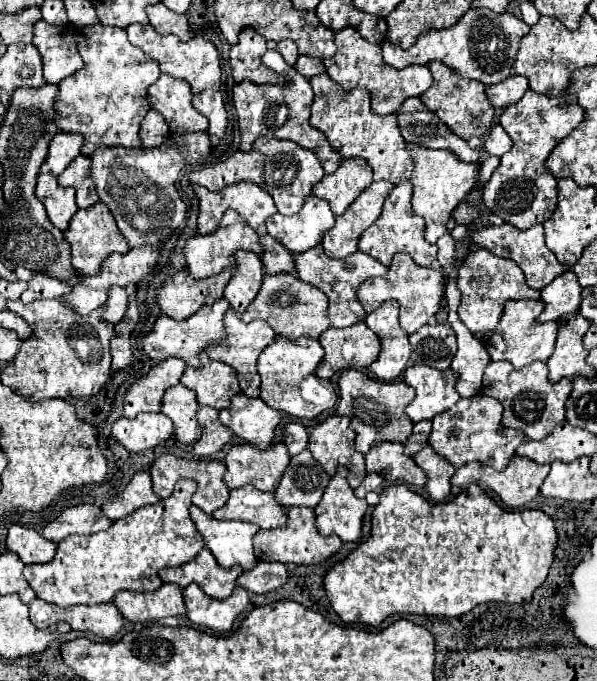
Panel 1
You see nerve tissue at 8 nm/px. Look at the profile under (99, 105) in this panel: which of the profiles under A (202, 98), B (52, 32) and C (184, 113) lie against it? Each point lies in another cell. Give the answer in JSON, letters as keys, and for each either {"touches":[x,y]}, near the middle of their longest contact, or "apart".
{"A":{"touches":[142,50]},"B":{"touches":[80,56]},"C":{"touches":[147,90]}}

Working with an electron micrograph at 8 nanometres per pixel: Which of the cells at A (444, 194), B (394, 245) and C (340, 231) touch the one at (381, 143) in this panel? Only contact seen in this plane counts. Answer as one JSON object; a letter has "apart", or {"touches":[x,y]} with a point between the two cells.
{"A":{"touches":[414,163]},"B":{"touches":[402,182]},"C":{"touches":[385,180]}}

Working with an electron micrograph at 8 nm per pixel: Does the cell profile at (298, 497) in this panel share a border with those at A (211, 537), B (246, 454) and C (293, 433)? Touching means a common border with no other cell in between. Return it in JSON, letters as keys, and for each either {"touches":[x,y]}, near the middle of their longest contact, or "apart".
{"A":"apart","B":{"touches":[282,475]},"C":{"touches":[298,453]}}

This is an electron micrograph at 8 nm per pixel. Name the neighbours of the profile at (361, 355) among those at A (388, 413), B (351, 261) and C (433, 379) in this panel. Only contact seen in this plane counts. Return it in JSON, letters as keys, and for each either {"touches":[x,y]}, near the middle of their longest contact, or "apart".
{"A":{"touches":[354,368]},"B":{"touches":[347,326]},"C":"apart"}

